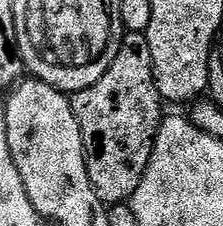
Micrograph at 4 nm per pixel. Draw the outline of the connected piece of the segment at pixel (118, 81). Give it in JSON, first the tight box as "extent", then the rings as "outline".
{"extent":[73,33,164,207],"outline":[[[126,33],[122,38],[122,50],[108,67],[106,74],[92,87],[73,94],[74,114],[80,123],[80,131],[86,148],[86,166],[92,187],[102,204],[113,207],[126,202],[134,196],[136,187],[146,174],[150,157],[154,153],[154,136],[164,116],[164,102],[158,94],[152,63],[152,47],[148,47],[145,33]]]}

